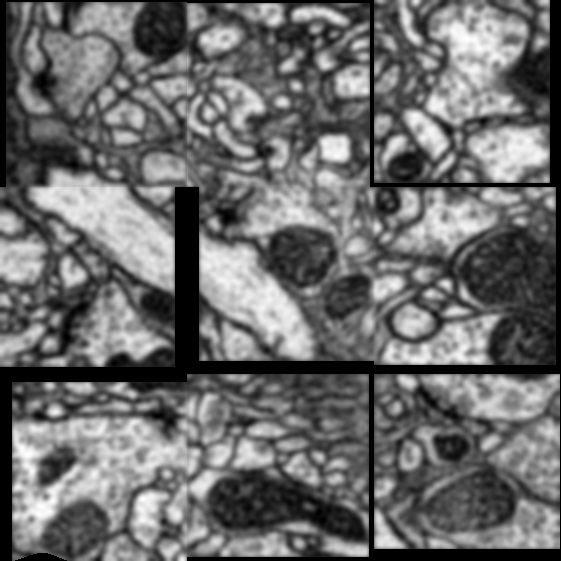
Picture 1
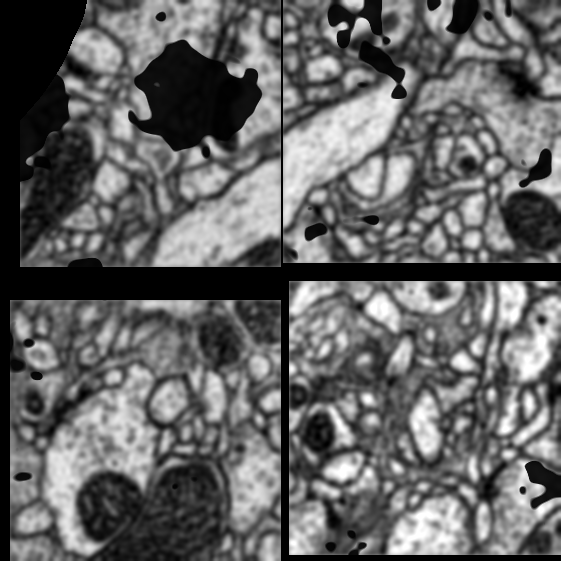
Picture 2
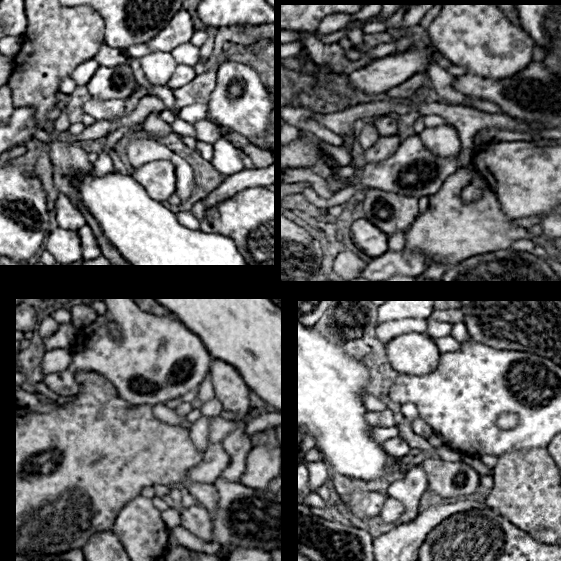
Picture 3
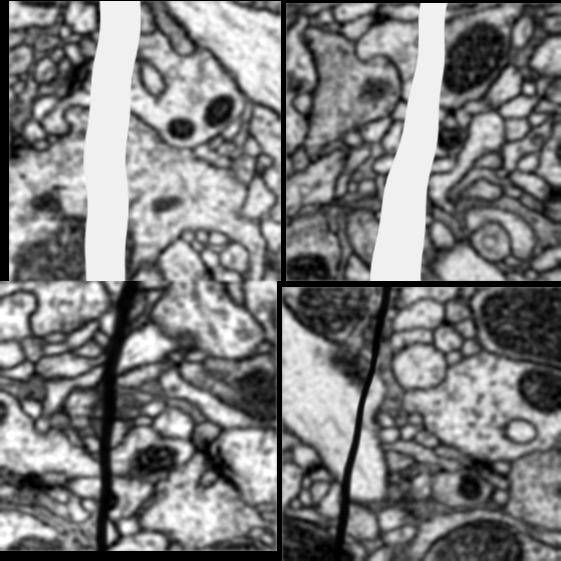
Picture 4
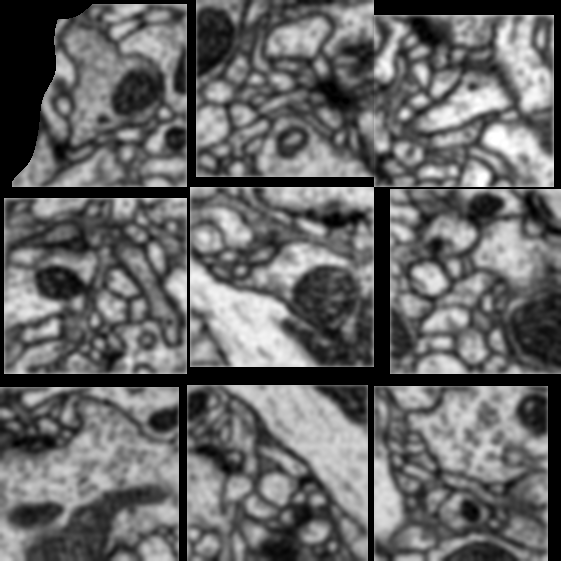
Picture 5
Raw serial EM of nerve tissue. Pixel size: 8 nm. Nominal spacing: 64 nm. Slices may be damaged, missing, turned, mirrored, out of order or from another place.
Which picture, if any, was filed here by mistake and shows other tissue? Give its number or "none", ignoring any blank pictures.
none

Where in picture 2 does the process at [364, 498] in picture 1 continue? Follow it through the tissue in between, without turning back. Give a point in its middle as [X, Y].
[23, 328]

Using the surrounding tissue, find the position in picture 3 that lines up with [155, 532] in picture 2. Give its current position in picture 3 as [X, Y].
[545, 332]

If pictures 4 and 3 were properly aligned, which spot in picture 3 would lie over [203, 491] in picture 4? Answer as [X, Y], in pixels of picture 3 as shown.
[470, 201]

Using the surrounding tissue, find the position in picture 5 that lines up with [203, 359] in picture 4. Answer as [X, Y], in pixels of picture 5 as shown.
[504, 122]

